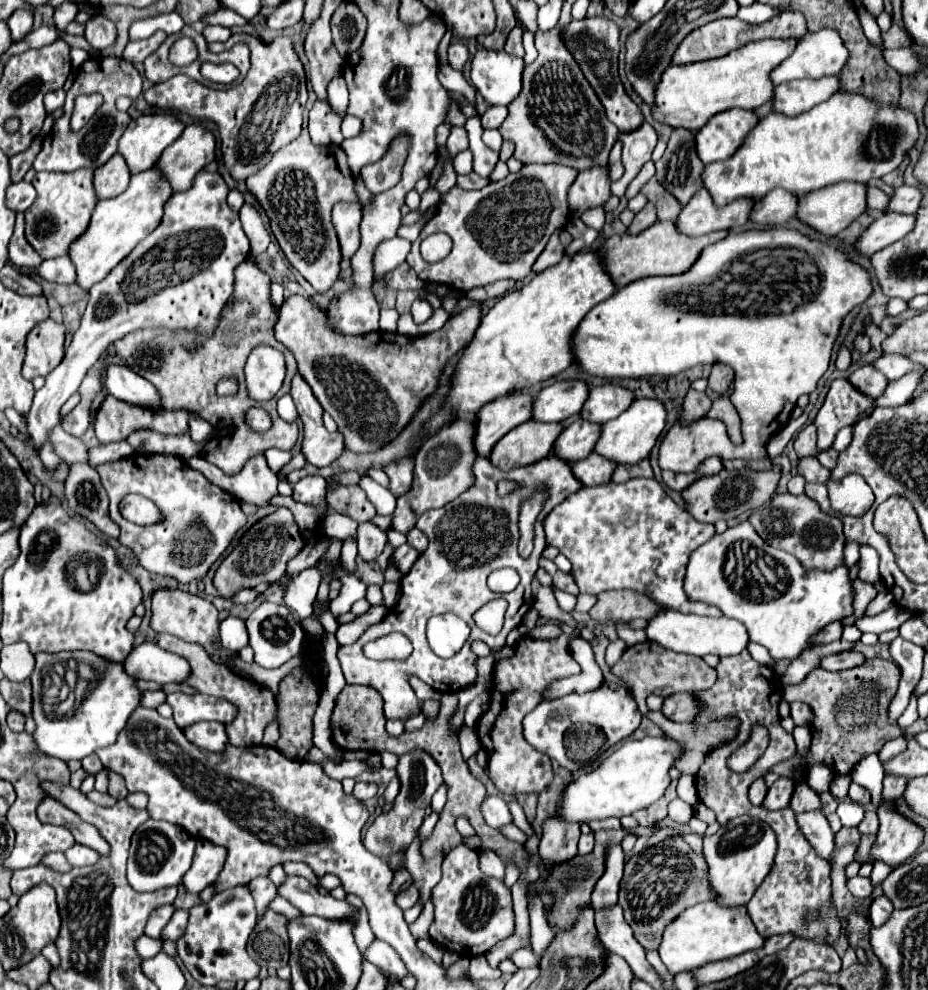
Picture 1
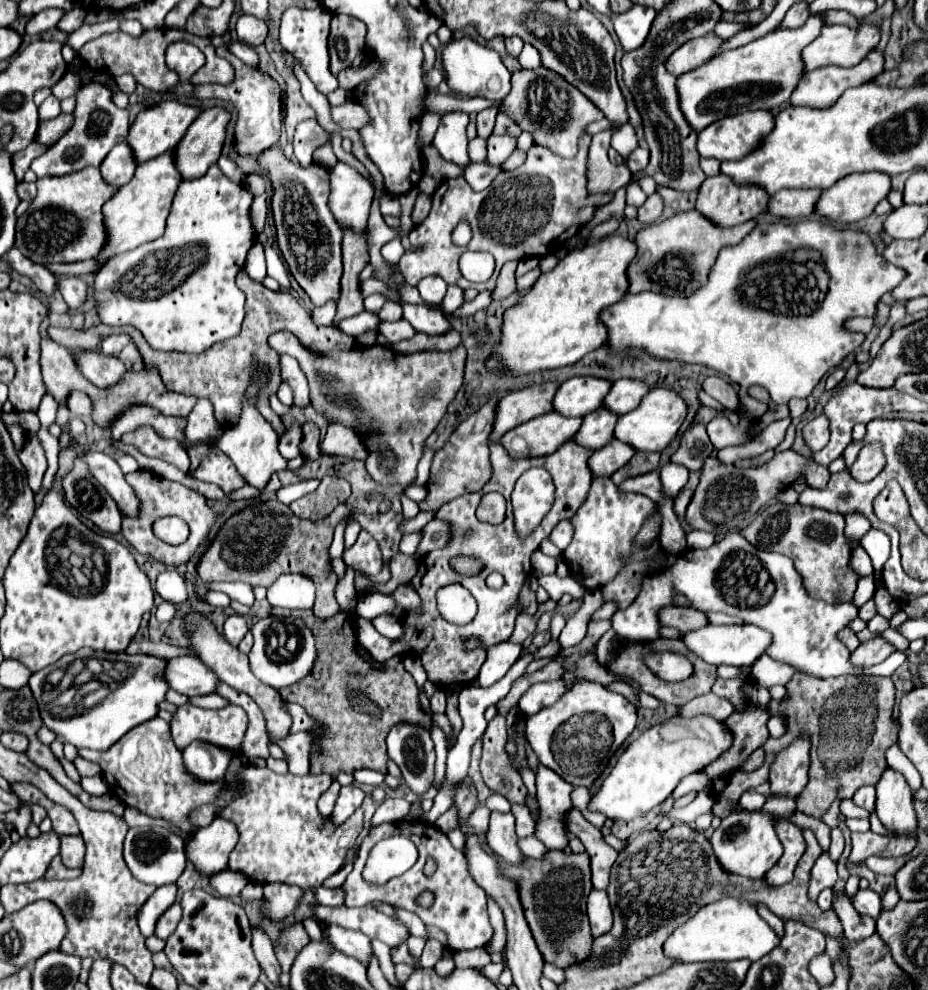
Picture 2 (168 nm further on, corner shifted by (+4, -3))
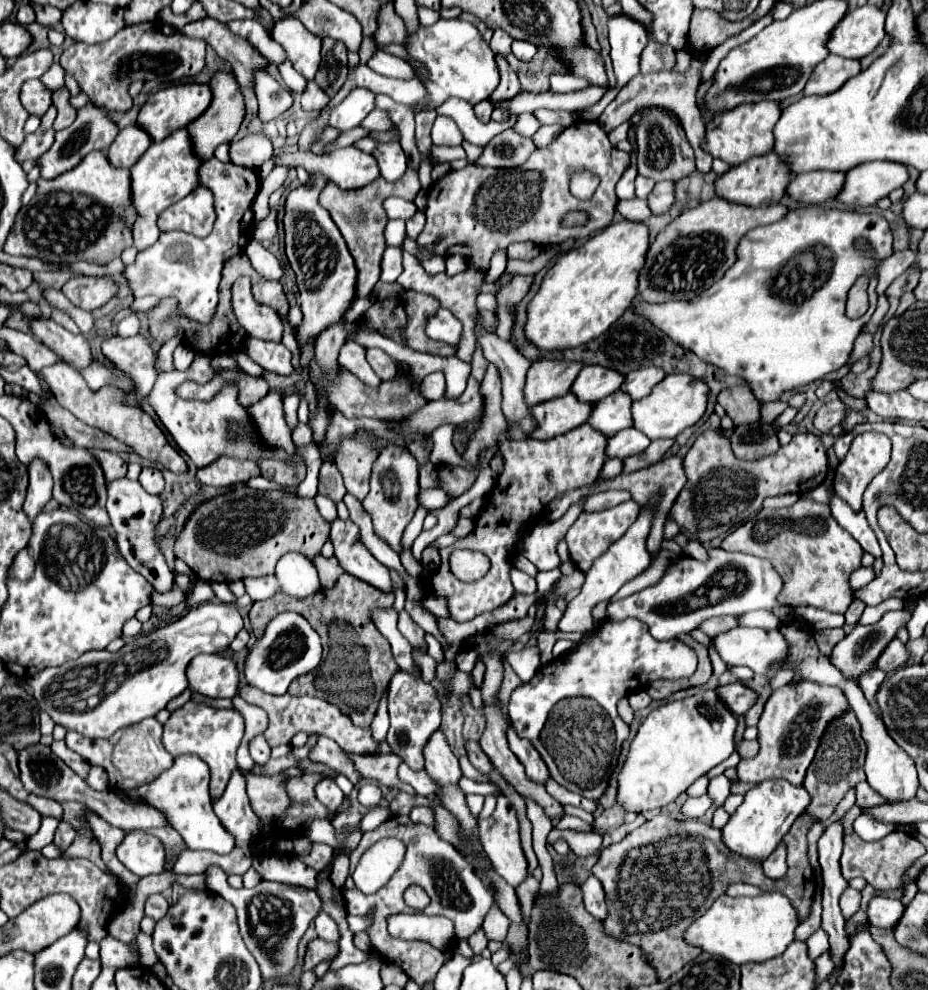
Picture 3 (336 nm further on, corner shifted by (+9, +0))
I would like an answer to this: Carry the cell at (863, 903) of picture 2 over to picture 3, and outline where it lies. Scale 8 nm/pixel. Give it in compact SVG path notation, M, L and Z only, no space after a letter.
M877 896L869 902L869 922L871 926L879 926L885 930L893 930L895 922L899 922L899 918L903 916L905 906L899 900L891 900L887 896Z

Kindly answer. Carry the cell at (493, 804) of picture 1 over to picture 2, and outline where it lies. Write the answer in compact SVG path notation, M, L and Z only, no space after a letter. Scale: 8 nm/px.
M490 813L490 825L486 831L488 845L494 849L496 855L500 855L508 863L520 863L522 851L518 849L516 831L514 831L514 815L512 813Z

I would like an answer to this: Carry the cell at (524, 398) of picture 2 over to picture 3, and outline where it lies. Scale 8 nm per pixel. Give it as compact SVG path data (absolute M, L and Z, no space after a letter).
M551 358L535 360L527 372L525 382L527 404L535 406L539 402L567 394L583 366L585 366L583 362L573 360L551 360Z

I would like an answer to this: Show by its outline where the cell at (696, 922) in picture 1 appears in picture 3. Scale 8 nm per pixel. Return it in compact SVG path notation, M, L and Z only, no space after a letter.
M761 892L759 896L719 896L713 906L697 918L685 932L685 940L693 946L701 946L705 952L727 958L735 964L765 962L785 952L793 942L795 928L799 926L799 914L791 906L789 898L779 892Z

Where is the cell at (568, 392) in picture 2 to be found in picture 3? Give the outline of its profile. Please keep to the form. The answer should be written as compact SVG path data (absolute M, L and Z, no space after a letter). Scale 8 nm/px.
M585 366L579 372L571 392L575 392L575 396L583 402L599 402L619 390L623 382L625 376L617 370L607 370L605 366Z

